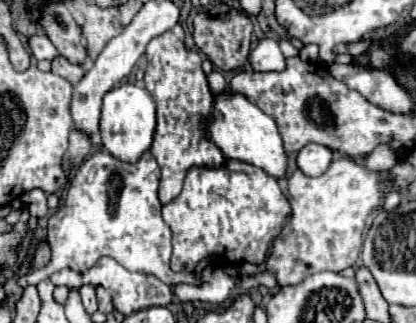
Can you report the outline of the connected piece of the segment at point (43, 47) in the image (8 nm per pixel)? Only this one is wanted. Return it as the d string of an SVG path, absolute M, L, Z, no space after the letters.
M46 34L30 36L28 46L30 46L30 52L36 60L54 60L58 56L58 50L54 48L54 44L48 40Z

